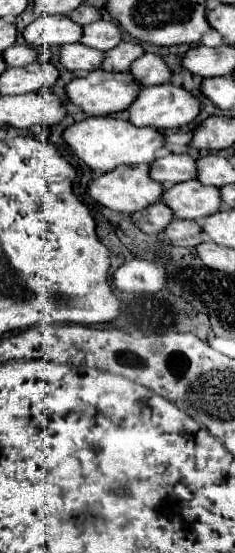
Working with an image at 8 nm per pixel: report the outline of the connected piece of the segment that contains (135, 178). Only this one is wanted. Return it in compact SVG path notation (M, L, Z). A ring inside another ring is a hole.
M119 165L113 171L89 181L87 193L95 203L99 203L99 205L103 205L103 207L107 207L111 211L119 211L119 213L129 215L129 213L141 211L141 209L157 203L161 199L163 185L149 177L149 165L135 165L135 167Z

